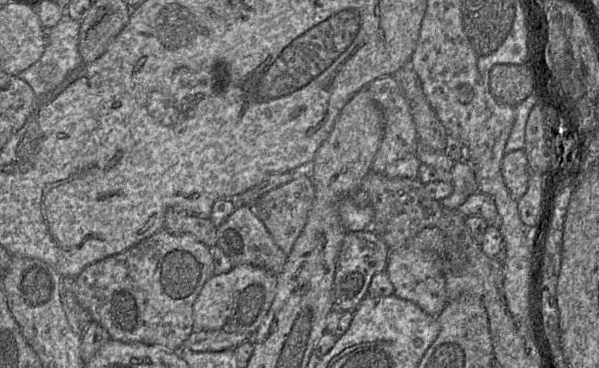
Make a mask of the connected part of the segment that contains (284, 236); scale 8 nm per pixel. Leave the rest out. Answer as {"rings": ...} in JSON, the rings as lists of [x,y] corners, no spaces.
{"rings":[[[307,171],[296,174],[291,181],[278,186],[261,196],[252,206],[254,213],[264,223],[274,242],[288,256],[302,232],[314,202],[314,186]]]}

